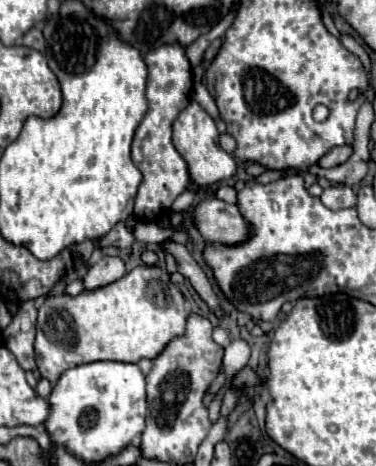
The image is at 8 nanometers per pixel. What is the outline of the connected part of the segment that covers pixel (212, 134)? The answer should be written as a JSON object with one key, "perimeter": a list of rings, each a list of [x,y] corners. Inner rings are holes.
{"perimeter":[[[191,101],[189,107],[185,107],[173,123],[173,145],[185,159],[185,163],[189,167],[191,181],[195,181],[199,187],[221,183],[225,179],[231,179],[237,173],[235,157],[229,155],[227,151],[223,151],[217,139],[219,139],[219,131],[215,127],[213,119],[195,101]]]}

